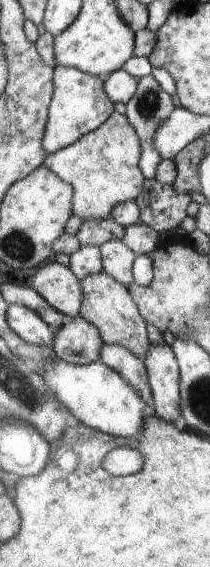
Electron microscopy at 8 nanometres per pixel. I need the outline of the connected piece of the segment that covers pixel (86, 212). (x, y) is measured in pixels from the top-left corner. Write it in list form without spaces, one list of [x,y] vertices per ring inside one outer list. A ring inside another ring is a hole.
[[[113,112],[109,119],[100,125],[95,132],[89,132],[77,140],[75,144],[68,145],[67,148],[47,154],[42,165],[72,185],[72,189],[75,191],[72,204],[73,214],[82,220],[105,219],[118,203],[125,200],[135,200],[141,191],[144,174],[139,171],[140,167],[137,167],[137,161],[140,161],[142,155],[142,145],[139,145],[139,138],[127,116]]]

